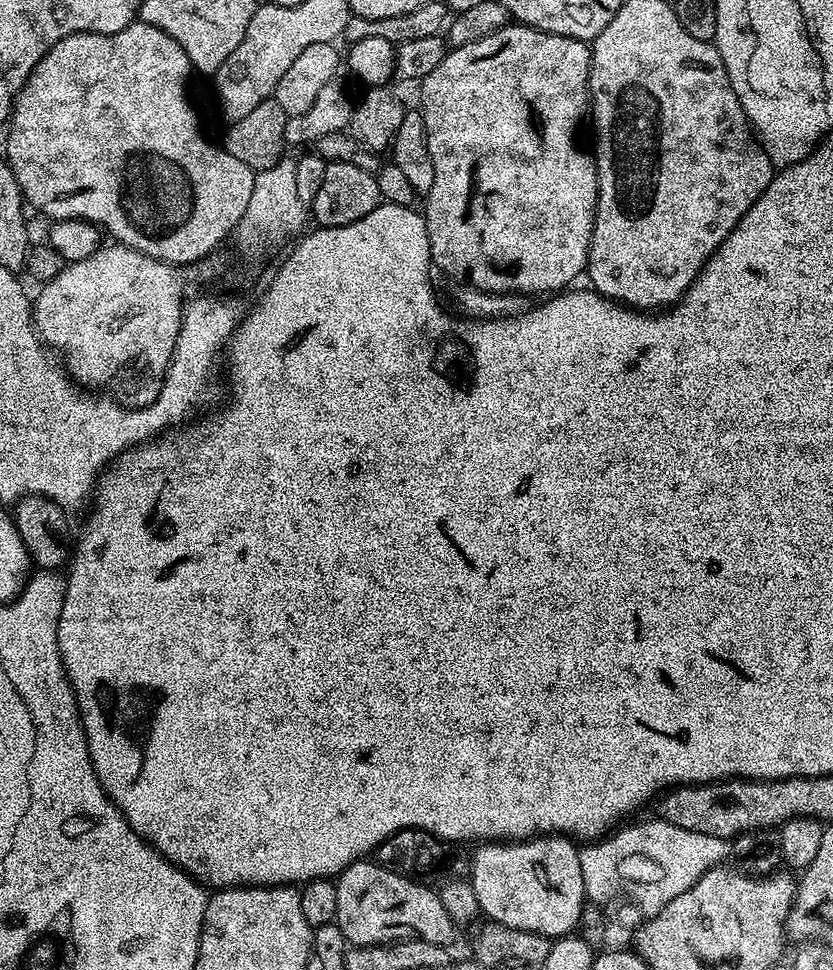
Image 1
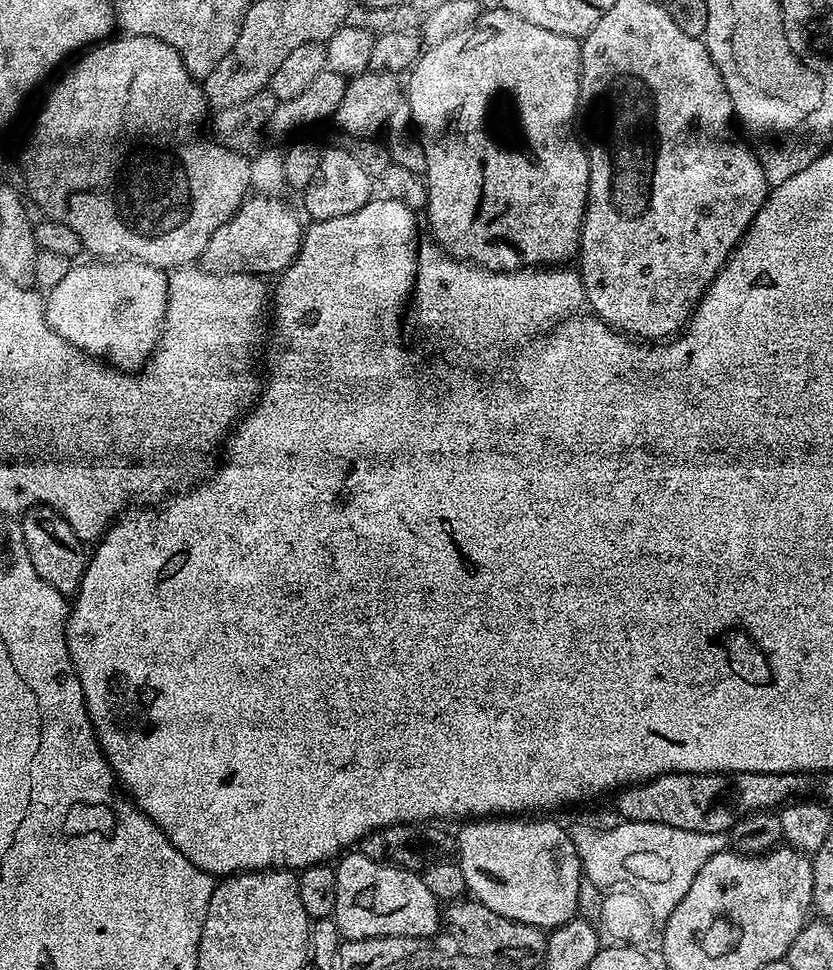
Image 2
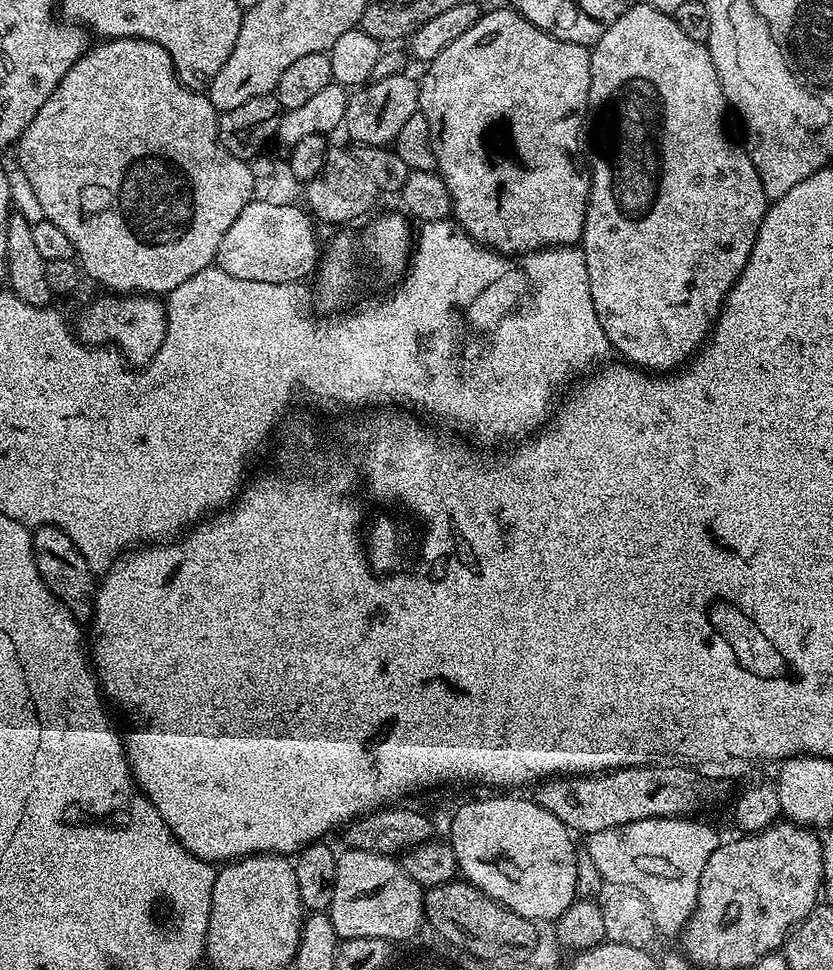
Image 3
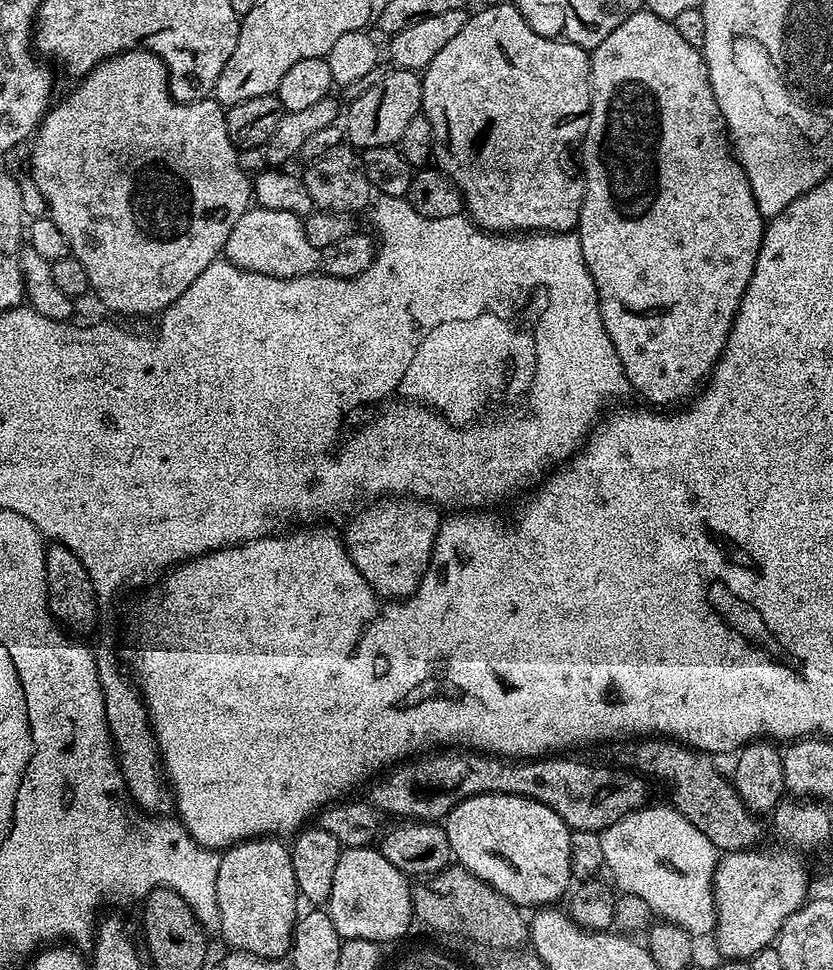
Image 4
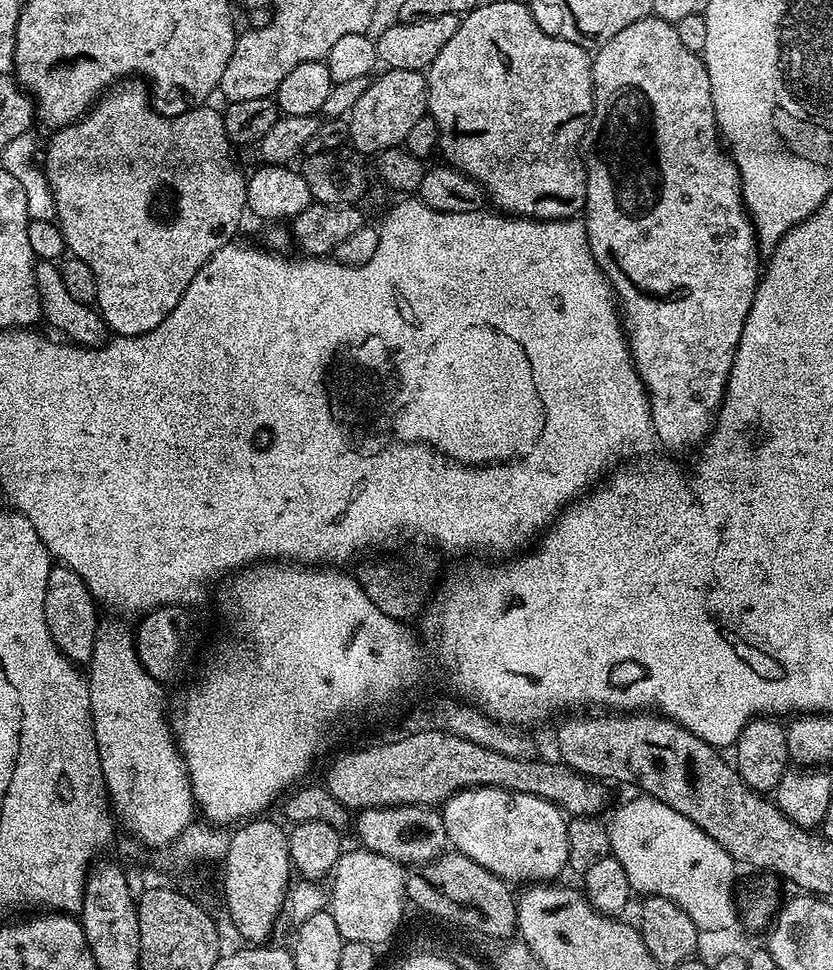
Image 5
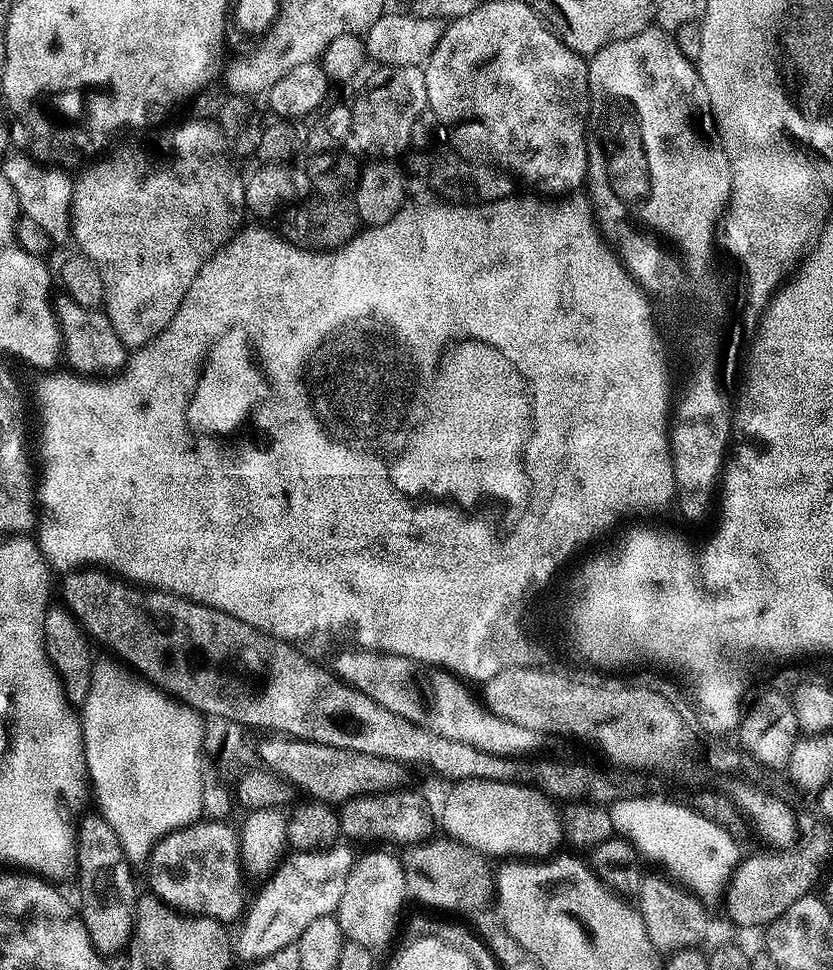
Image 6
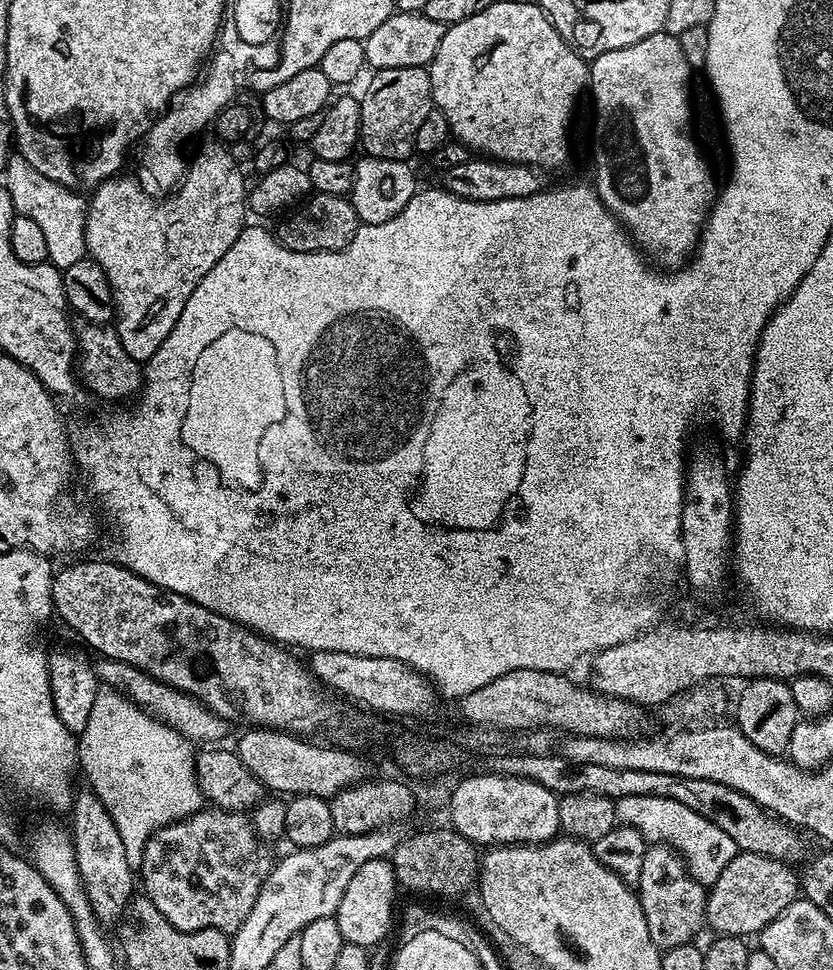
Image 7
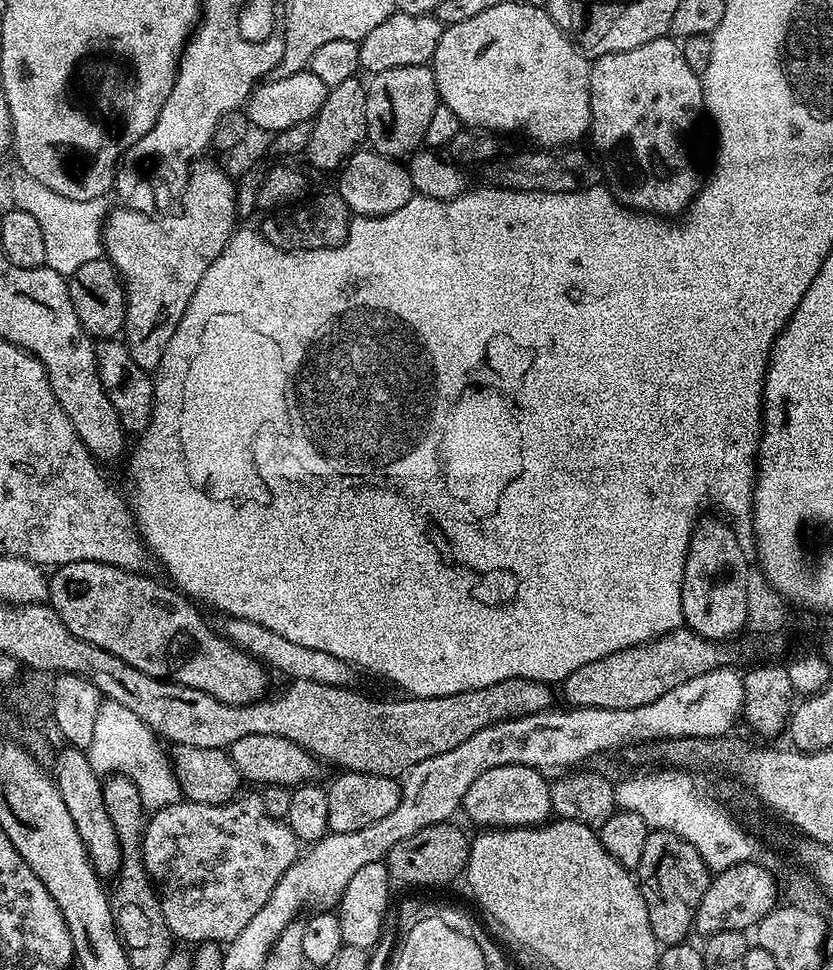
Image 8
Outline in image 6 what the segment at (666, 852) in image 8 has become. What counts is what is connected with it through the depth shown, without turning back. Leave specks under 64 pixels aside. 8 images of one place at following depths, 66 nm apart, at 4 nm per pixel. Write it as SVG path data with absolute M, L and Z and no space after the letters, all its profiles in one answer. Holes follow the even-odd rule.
M645 875L640 881L638 911L646 926L646 934L650 934L650 942L661 954L671 954L687 948L700 948L703 945L704 935L708 932L708 916L704 913L703 901L671 879L663 879Z

